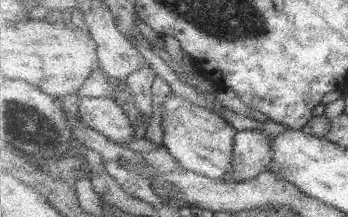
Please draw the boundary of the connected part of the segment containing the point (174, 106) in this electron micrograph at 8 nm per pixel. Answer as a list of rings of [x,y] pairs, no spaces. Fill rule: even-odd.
[[[172,93],[167,97],[162,109],[162,114],[158,117],[163,122],[162,127],[164,128],[162,144],[181,167],[214,181],[217,179],[230,181],[233,171],[235,171],[235,137],[238,133],[230,122],[222,115],[214,113],[208,108],[198,107]]]

